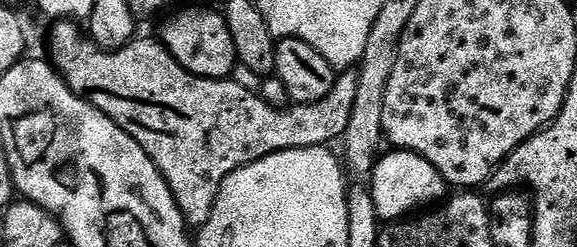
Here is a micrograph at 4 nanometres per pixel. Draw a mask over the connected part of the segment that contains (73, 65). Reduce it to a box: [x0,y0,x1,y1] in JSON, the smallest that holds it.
[48,18,359,230]

